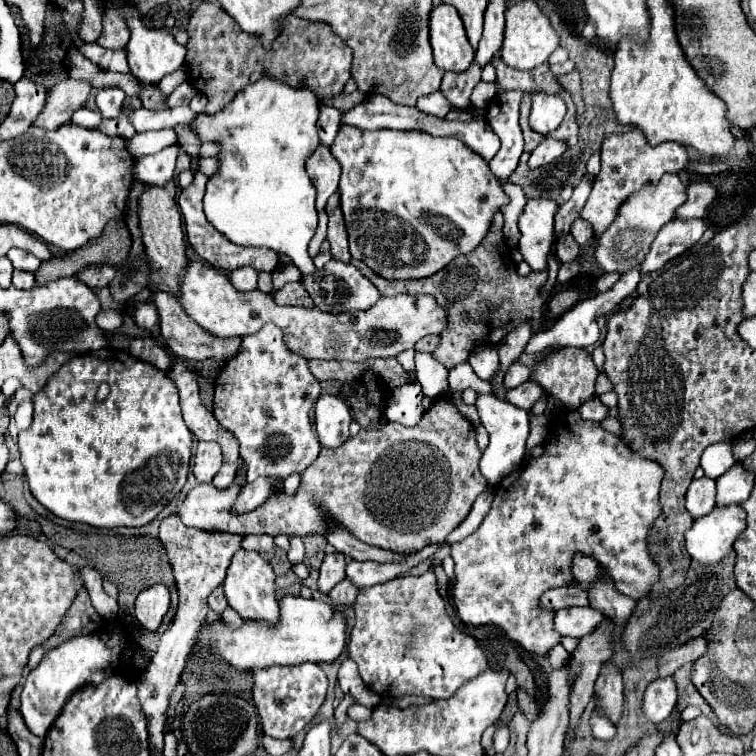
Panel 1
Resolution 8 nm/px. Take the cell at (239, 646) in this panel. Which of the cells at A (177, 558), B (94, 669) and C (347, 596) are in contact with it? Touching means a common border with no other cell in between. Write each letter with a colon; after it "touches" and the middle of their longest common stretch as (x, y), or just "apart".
A: touches (199, 632)
B: apart
C: touches (333, 604)

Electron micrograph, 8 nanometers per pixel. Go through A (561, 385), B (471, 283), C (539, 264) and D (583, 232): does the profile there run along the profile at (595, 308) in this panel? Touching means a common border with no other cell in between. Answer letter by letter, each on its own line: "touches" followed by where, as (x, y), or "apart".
A: touches (575, 347)
B: touches (541, 330)
C: apart
D: apart

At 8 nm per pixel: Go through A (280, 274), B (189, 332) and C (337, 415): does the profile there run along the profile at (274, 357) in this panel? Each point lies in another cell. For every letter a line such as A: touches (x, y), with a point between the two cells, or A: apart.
A: apart
B: touches (238, 353)
C: touches (317, 437)

